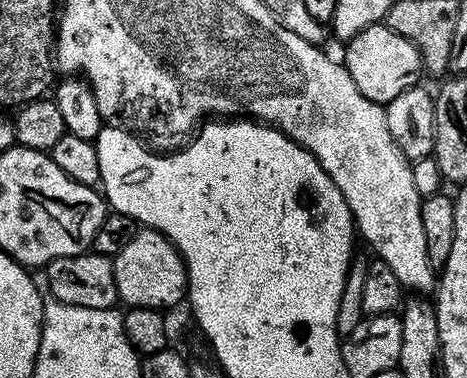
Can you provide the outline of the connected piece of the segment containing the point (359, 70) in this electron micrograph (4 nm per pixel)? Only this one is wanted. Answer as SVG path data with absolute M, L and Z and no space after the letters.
M384 24L367 27L363 32L348 39L346 46L349 47L345 50L343 64L351 80L355 80L355 88L359 88L359 92L367 96L367 100L387 104L395 100L399 92L414 85L420 79L417 77L422 77L421 57L413 41L391 32Z

